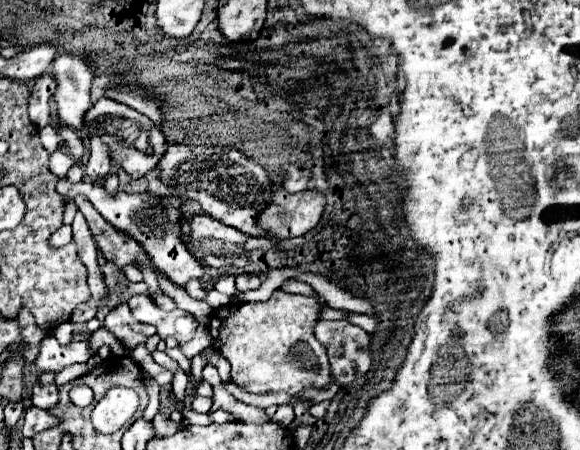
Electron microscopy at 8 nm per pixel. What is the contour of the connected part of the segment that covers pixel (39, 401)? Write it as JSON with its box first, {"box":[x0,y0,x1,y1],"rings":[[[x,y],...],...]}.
{"box":[32,382,58,410],"rings":[[[36,382],[32,386],[32,404],[38,406],[38,408],[44,408],[44,410],[56,406],[58,404],[58,388],[56,388],[56,384],[54,382],[52,384]]]}

